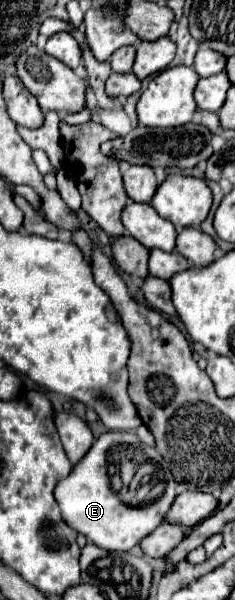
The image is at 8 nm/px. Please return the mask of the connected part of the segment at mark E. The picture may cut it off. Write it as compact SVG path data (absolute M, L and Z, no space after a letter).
M105 432L101 434L93 446L89 448L87 456L83 456L77 466L71 468L71 474L61 478L55 488L55 500L61 508L63 520L73 526L77 532L85 534L89 542L97 544L99 548L105 548L109 552L127 552L135 544L141 542L147 534L151 534L161 522L163 514L169 510L173 498L175 498L175 488L167 486L163 496L157 498L151 504L125 504L117 498L117 494L111 490L109 484L109 474L107 474L107 450L115 444L131 444L139 442L133 432Z

